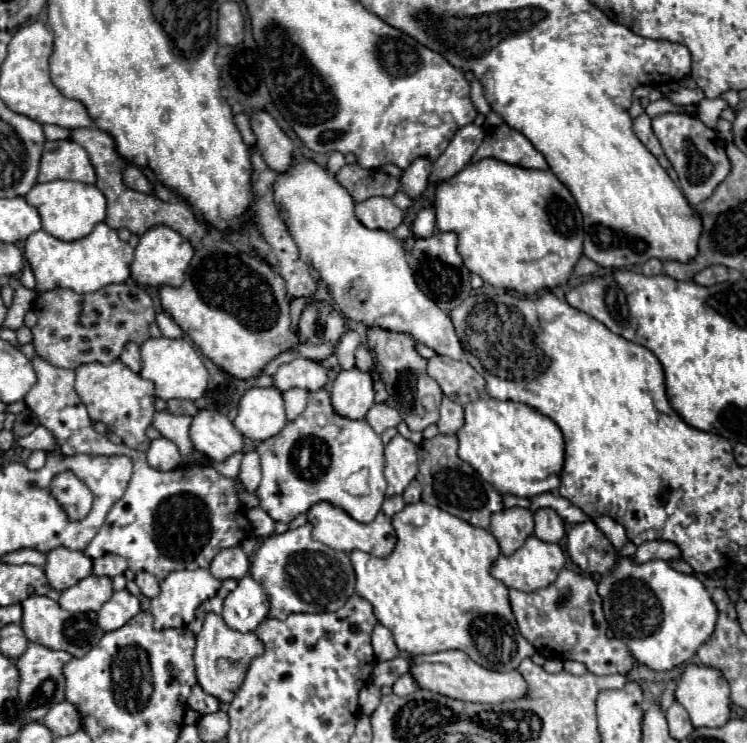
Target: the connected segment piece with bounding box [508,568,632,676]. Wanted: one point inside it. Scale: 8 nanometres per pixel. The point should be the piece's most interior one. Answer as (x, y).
(570, 625)

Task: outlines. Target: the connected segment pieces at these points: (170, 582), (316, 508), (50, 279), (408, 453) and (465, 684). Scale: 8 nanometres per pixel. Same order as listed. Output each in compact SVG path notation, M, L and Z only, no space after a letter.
M198 568L198 570L178 570L168 574L162 584L160 584L160 594L156 598L152 598L150 604L150 614L154 616L154 628L162 630L162 628L180 628L186 626L194 620L194 612L196 608L212 598L220 588L220 580L214 578L210 574L208 568Z
M316 502L308 508L306 512L310 524L314 526L312 530L312 538L316 538L318 542L334 548L334 550L344 550L344 552L352 552L352 550L362 550L374 556L388 556L394 546L396 546L396 532L390 524L390 520L380 512L374 522L370 524L362 524L356 522L350 514L346 514L342 508L330 504L330 502Z
M100 222L92 234L74 242L62 242L44 230L38 230L26 238L24 256L36 276L36 292L70 288L78 294L86 294L96 292L108 284L124 282L130 276L134 248L128 242L122 242L116 230Z
M396 434L386 444L386 496L402 494L404 488L414 480L418 474L418 456L416 456L416 444L412 440L406 440L404 436Z
M446 650L446 652L416 656L412 676L416 678L420 688L426 688L462 702L500 704L500 702L510 702L512 698L524 698L528 694L528 684L518 670L510 670L510 672L486 670L480 664L472 662L472 658L468 658L468 654L460 650Z

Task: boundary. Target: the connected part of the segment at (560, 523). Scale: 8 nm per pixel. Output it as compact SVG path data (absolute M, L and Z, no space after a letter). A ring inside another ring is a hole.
M538 508L534 512L534 536L544 542L558 542L566 534L564 520L552 508Z

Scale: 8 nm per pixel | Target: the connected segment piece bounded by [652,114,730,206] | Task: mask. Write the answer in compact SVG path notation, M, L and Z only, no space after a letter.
M688 114L656 116L652 120L652 128L654 128L656 138L662 144L666 158L670 160L672 168L678 174L678 182L680 182L680 188L682 188L688 204L694 206L694 204L700 204L702 200L706 200L730 172L730 162L728 162L726 152L720 146L720 142L716 146L716 142L708 134L710 130L696 116L688 116Z

